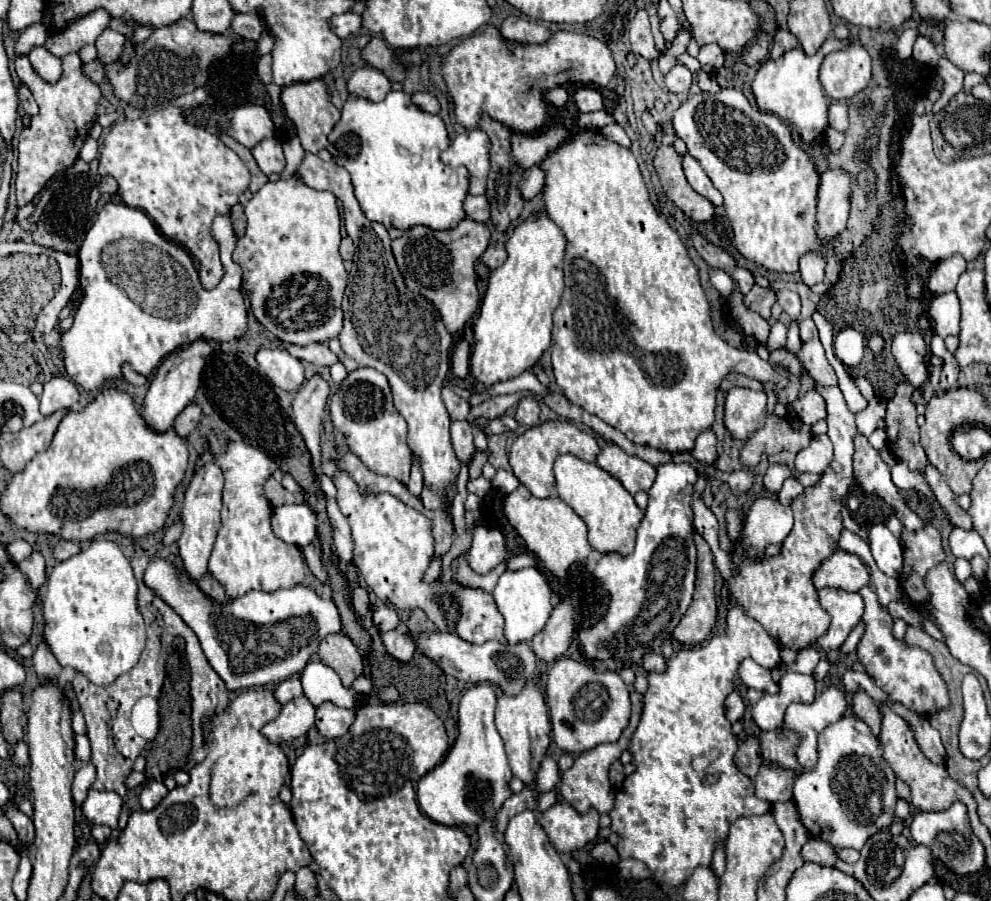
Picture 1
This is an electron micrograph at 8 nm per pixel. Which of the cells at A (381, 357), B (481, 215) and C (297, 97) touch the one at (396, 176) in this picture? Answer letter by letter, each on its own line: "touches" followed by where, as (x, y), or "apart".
A: touches (355, 196)
B: touches (463, 206)
C: touches (332, 129)

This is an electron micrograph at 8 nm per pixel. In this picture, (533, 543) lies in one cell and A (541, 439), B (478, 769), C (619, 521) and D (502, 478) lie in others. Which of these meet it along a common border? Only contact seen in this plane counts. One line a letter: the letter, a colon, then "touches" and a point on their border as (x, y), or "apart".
A: touches (533, 494)
B: apart
C: touches (577, 515)
D: touches (513, 490)

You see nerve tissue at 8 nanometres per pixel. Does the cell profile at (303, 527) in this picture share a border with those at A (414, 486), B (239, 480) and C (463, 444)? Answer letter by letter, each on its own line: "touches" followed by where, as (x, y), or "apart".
A: apart
B: touches (277, 536)
C: apart

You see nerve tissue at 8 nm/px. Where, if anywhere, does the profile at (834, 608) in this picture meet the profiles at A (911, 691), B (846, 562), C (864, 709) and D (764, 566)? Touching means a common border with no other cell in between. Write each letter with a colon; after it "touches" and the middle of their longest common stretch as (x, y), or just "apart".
A: touches (863, 604)
B: touches (838, 587)
C: apart
D: touches (827, 613)

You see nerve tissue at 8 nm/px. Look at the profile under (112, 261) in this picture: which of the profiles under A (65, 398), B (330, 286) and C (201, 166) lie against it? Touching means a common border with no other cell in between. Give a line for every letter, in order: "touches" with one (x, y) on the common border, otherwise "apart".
A: touches (73, 381)
B: touches (240, 266)
C: touches (185, 247)

